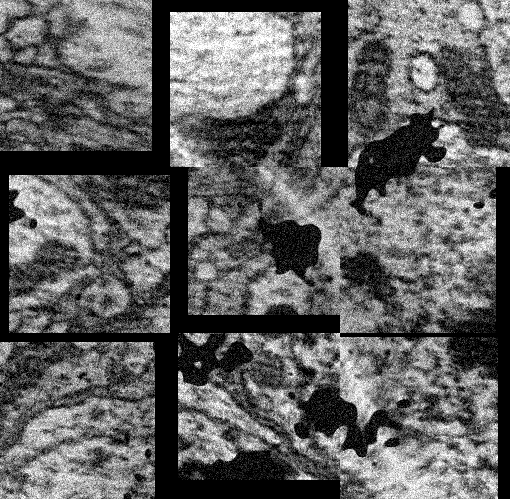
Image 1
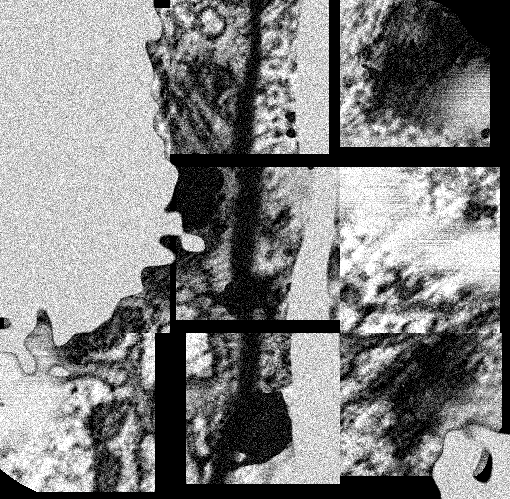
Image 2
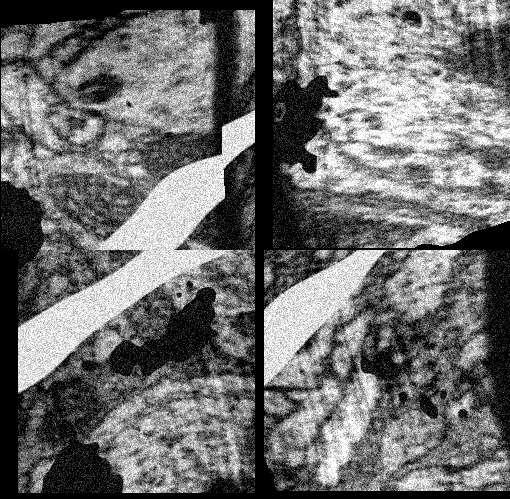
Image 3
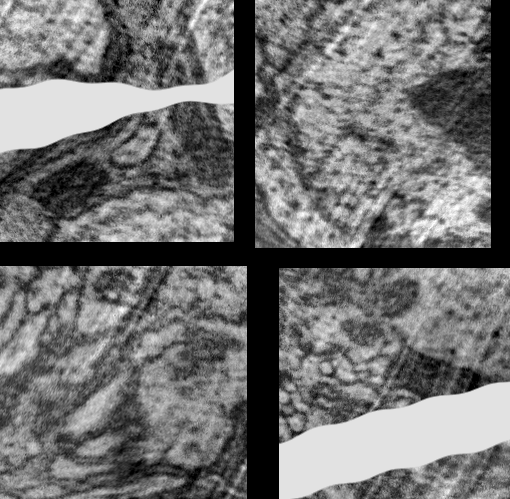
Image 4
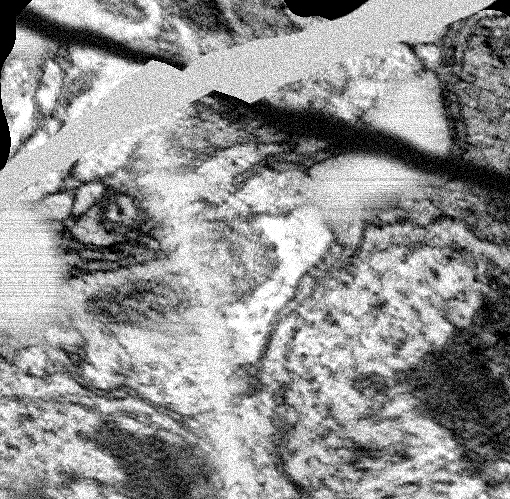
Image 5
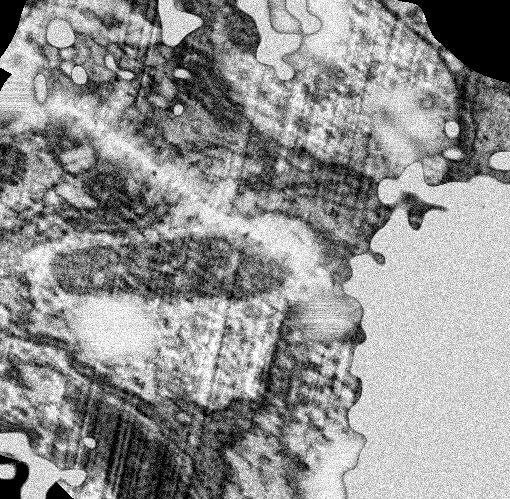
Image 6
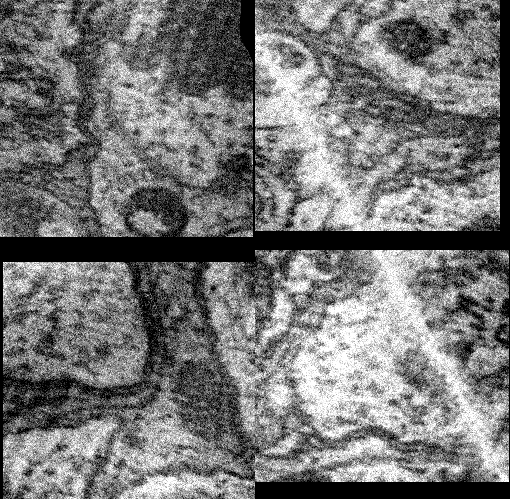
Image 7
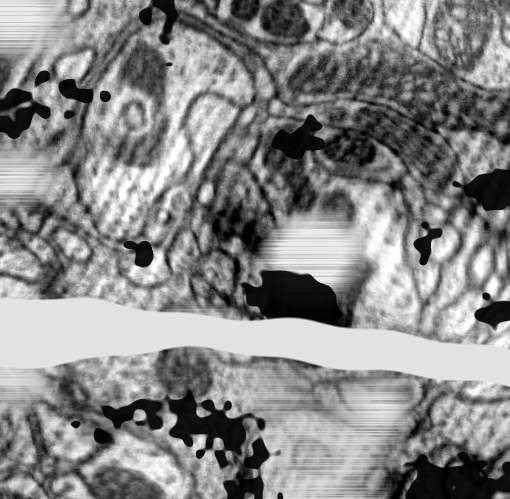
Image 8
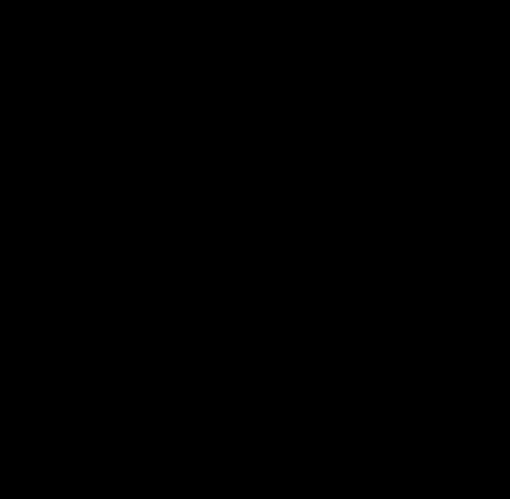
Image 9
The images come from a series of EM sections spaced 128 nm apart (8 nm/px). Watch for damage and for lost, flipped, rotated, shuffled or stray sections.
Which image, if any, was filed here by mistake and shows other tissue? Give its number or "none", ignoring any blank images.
8

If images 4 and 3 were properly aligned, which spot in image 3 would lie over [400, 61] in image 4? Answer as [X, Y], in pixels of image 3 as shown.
[164, 485]

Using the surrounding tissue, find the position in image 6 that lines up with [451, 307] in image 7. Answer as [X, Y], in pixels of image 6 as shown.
[175, 306]

